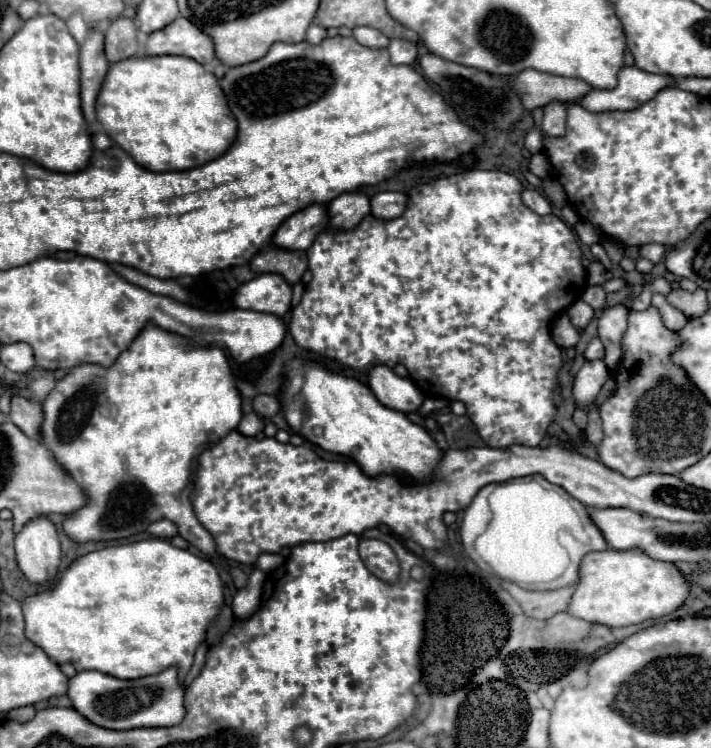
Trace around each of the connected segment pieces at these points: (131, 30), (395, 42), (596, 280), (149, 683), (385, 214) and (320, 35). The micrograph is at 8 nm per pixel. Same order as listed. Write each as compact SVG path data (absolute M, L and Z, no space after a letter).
M117 17L109 21L105 29L105 53L109 63L137 55L137 27L129 17Z
M391 39L389 43L389 55L393 65L411 65L417 59L417 45L405 39Z
M593 261L593 263L587 267L587 283L589 283L589 285L601 285L601 283L605 283L603 271L605 271L605 267L603 267L599 261Z
M169 667L159 675L123 681L99 671L81 671L73 679L69 679L67 697L71 699L77 713L103 729L121 731L137 727L173 727L179 725L185 717L185 689L177 673L177 667Z
M397 191L377 193L371 199L371 215L379 219L395 219L405 211L407 199L409 197L405 193L397 193Z
M311 25L311 27L307 29L307 41L313 43L313 45L321 43L325 37L327 37L327 31L325 31L323 27L319 27L319 25Z

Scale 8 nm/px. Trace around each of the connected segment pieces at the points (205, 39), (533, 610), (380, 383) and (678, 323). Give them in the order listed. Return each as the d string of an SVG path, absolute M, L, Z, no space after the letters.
M177 17L165 29L149 35L145 55L183 55L207 65L215 59L215 49L207 33L201 33L201 29L185 21L185 17Z
M503 583L503 587L515 597L515 601L523 607L527 617L549 619L555 613L567 609L569 597L573 595L573 589L577 587L577 583L561 589L551 589L551 591L527 591L515 583Z
M373 365L373 369L369 369L367 373L367 383L375 397L385 407L391 407L395 411L417 411L423 403L423 395L413 385L413 381L395 375L387 365Z
M653 293L653 305L661 311L661 317L663 317L665 327L669 327L669 329L673 329L673 331L679 331L679 329L685 327L687 317L685 317L681 311L677 311L675 307L671 307L663 295Z

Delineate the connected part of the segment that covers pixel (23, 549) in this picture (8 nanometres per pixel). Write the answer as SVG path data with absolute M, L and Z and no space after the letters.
M47 515L29 519L15 535L17 563L31 583L45 583L55 577L61 561L57 527Z

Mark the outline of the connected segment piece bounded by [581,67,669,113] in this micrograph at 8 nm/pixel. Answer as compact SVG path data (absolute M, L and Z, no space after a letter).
M623 67L619 71L619 83L615 89L591 89L581 105L593 113L599 111L629 111L637 103L653 99L663 87L669 85L669 77L641 71L639 67Z

